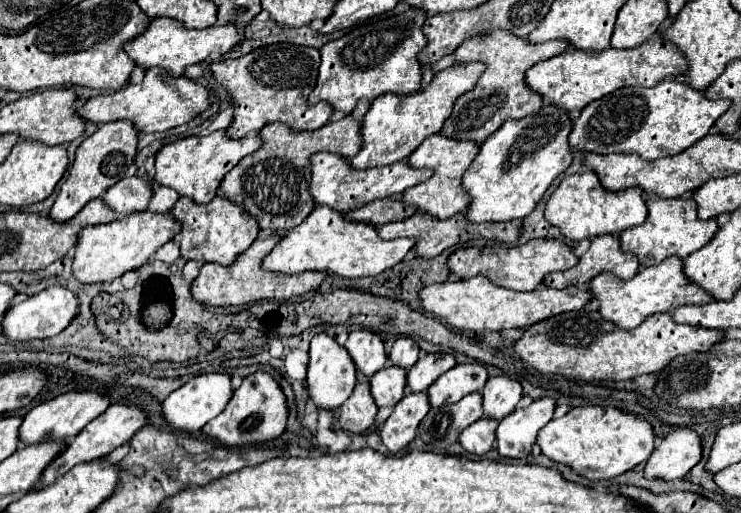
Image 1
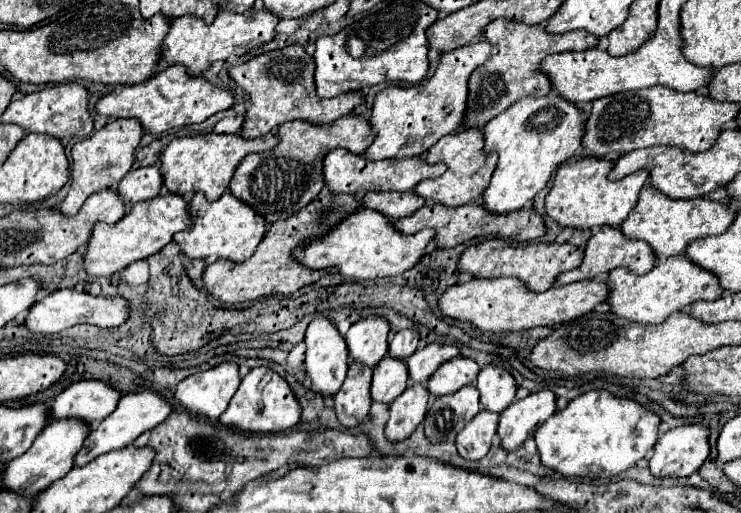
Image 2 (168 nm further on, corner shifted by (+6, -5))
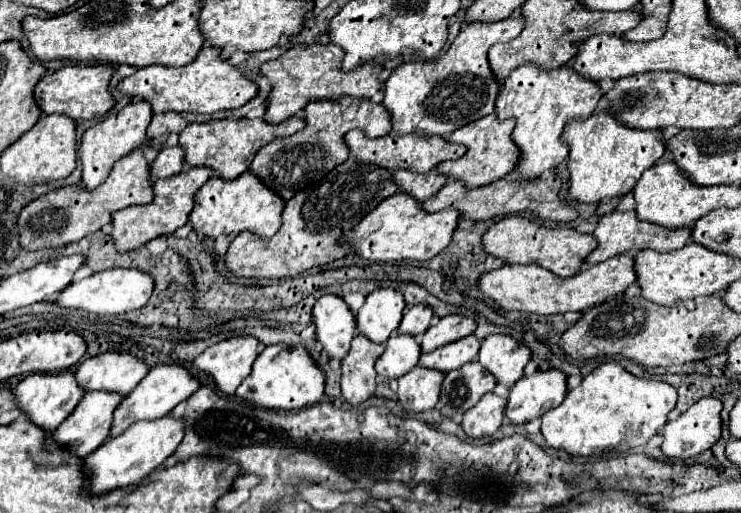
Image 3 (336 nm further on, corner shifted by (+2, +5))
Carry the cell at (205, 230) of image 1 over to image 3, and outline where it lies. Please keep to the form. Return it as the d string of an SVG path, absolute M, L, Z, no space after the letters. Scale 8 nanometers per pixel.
M250 172L240 174L234 180L224 182L222 178L210 176L208 182L200 188L196 196L194 210L190 212L188 222L200 238L218 238L218 236L236 236L240 232L250 232L258 238L272 238L280 228L280 214L284 202L272 194L262 182L256 182L256 176Z

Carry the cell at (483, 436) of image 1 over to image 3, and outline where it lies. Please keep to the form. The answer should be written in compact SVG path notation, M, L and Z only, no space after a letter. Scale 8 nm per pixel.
M494 392L486 394L472 410L468 410L464 414L462 420L462 428L466 432L468 438L484 438L484 436L492 436L504 418L504 408L506 408L506 400L496 396Z

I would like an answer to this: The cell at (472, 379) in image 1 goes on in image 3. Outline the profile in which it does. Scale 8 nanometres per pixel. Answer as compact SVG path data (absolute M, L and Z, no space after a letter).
M466 336L460 342L450 342L448 346L442 346L432 354L420 356L418 366L448 374L450 370L458 370L464 364L476 360L478 350L480 350L480 340L476 336Z

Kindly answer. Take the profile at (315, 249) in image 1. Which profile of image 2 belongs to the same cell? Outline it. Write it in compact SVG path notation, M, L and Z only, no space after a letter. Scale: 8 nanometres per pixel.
M362 208L352 216L348 216L344 222L340 222L340 226L336 226L324 238L304 244L296 252L296 256L310 270L338 268L344 278L354 278L354 280L386 278L386 276L398 276L414 268L422 260L424 250L434 236L436 232L432 228L420 230L416 234L400 234L394 230L394 222L390 222L384 214Z

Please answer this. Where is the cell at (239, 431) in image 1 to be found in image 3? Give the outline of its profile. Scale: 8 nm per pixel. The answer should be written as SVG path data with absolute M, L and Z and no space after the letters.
M274 344L266 346L260 352L260 356L252 366L252 372L238 386L236 396L266 410L276 410L276 412L300 410L322 400L324 374L304 348L286 348L284 344Z

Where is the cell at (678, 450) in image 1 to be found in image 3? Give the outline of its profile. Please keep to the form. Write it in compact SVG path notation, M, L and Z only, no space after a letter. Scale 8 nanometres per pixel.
M702 398L698 400L694 406L690 406L678 420L674 422L668 422L662 430L662 436L664 436L664 442L660 446L662 454L670 460L688 460L692 456L698 456L702 452L706 452L708 448L712 448L718 438L720 438L720 412L722 412L722 402L716 400L716 398Z

